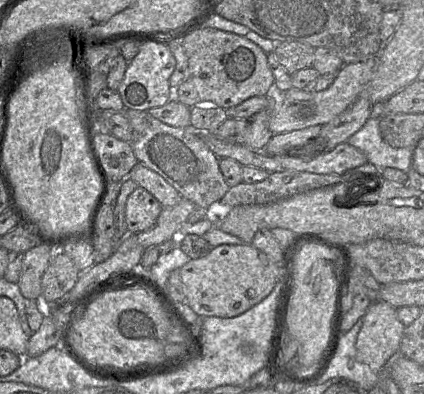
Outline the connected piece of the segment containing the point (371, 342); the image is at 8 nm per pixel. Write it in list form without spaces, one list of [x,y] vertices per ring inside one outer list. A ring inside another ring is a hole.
[[[377,300],[362,317],[363,324],[356,340],[357,360],[380,372],[391,357],[400,354],[405,326],[397,317],[397,308]]]

